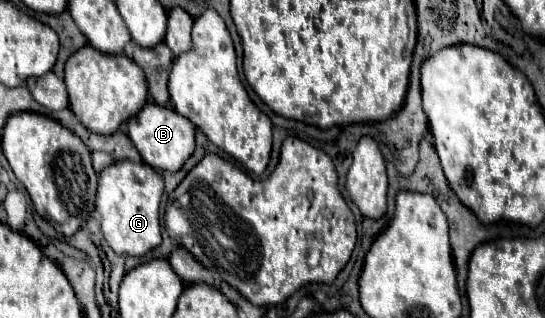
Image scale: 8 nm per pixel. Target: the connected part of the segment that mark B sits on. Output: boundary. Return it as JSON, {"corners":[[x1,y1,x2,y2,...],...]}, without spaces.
{"corners":[[147,102,137,114,127,120,127,134,143,156,143,162,157,170,177,172,195,150,195,126,191,126,191,122,185,116,177,114,173,108,153,102]]}

